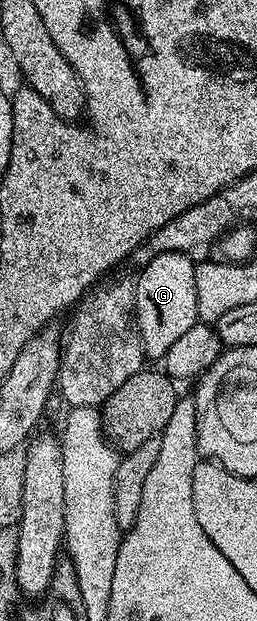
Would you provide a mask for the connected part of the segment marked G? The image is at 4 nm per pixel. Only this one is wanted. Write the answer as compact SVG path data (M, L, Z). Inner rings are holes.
M158 253L138 270L135 283L135 323L148 358L161 359L173 347L173 342L185 335L199 321L197 311L196 262L184 253Z

